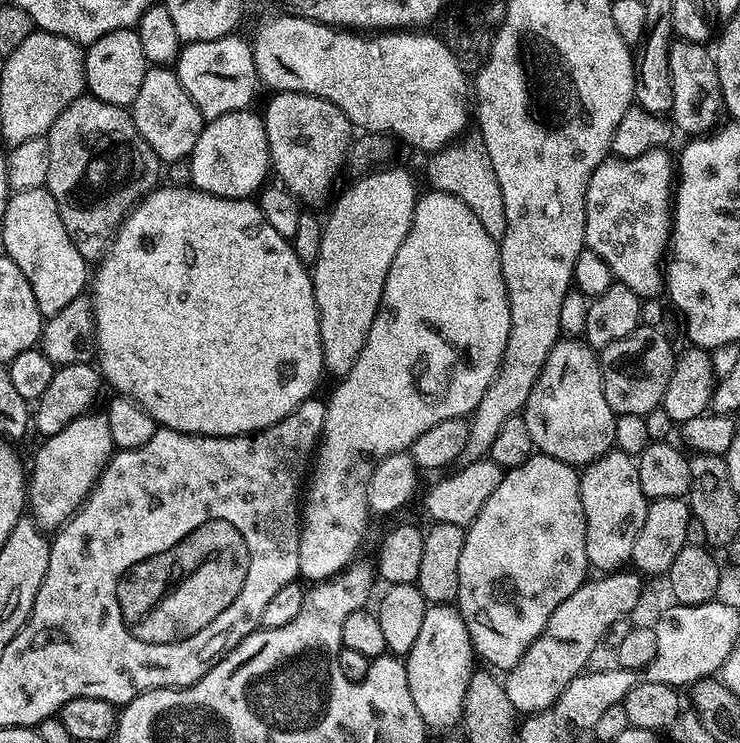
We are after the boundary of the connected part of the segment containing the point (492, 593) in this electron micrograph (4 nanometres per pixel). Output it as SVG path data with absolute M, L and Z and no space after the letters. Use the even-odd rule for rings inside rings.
M534 454L522 466L507 469L498 486L494 486L494 494L486 498L486 506L467 525L462 559L458 561L458 594L454 604L466 622L475 655L496 670L515 667L538 634L542 634L546 622L550 622L550 614L589 576L580 472L571 464L543 454Z

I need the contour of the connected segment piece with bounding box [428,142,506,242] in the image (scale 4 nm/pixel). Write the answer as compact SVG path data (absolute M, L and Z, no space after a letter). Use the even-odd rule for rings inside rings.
M473 142L464 150L446 150L431 157L428 164L428 180L433 189L446 194L454 194L454 198L462 198L474 214L478 214L478 222L490 234L490 238L500 241L506 234L506 210L502 202L502 186L498 186L498 178L494 174L494 166L488 153L479 143Z

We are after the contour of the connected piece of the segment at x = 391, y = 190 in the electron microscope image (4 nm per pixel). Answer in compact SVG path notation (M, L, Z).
M380 168L374 171L368 170L357 175L357 180L337 198L336 205L329 210L328 220L326 218L323 221L321 249L318 250L315 264L310 268L314 298L320 315L324 366L329 377L342 378L350 374L350 366L358 362L358 354L362 354L362 346L366 346L366 334L370 334L370 326L374 326L374 314L378 314L378 306L382 302L390 262L394 262L398 246L406 242L406 234L416 209L418 191L406 169Z

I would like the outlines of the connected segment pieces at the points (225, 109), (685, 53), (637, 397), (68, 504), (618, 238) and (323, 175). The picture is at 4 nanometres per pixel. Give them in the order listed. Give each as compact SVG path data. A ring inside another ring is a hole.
M240 34L210 42L185 43L174 61L174 71L205 121L247 109L258 85L252 44L244 41Z
M679 38L673 39L668 53L670 54L670 86L674 86L671 123L679 131L681 128L684 132L692 132L688 134L711 133L721 123L720 112L722 116L724 108L715 55L705 45Z
M641 326L619 342L610 342L599 353L600 369L606 402L617 416L622 414L646 415L650 410L661 407L671 372L675 368L677 353L672 353L672 344L656 328Z
M89 410L84 415L74 418L70 426L62 426L58 434L47 437L43 441L44 445L36 452L36 457L30 464L30 475L26 480L26 504L30 509L30 515L41 528L45 530L55 530L61 524L66 523L84 500L92 492L93 486L98 482L102 470L114 455L114 445L110 438L110 422L103 411Z
M657 150L639 160L603 160L586 186L587 251L602 258L613 277L641 298L661 295L665 287L662 257L670 235L670 201L674 196L674 160L666 153Z
M276 92L273 97L262 109L271 171L277 172L279 183L301 201L320 200L331 190L332 179L349 154L353 125L338 106L317 96Z

